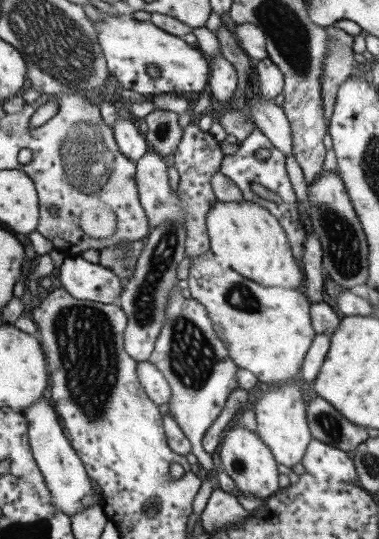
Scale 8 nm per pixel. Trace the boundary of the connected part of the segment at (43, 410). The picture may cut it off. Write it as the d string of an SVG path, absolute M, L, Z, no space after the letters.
M46 396L37 399L35 403L24 410L24 416L27 417L27 435L29 436L32 456L52 493L54 505L69 518L82 508L100 505L100 497L97 498L97 495L93 495L85 469L67 438L63 435L63 430L61 430L56 412L49 399Z

